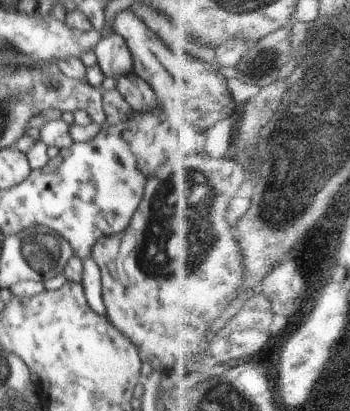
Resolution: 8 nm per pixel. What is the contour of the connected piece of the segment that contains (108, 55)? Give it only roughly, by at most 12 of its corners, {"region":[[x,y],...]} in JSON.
{"region":[[101,37],[94,52],[105,77],[134,72],[126,40]]}

